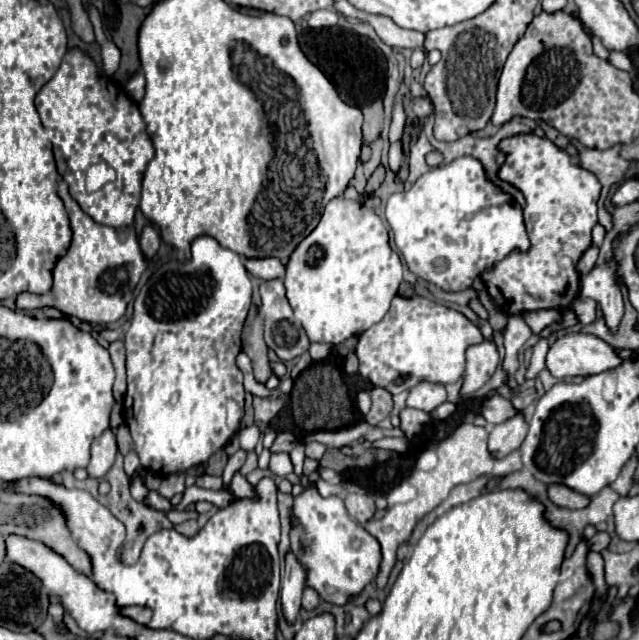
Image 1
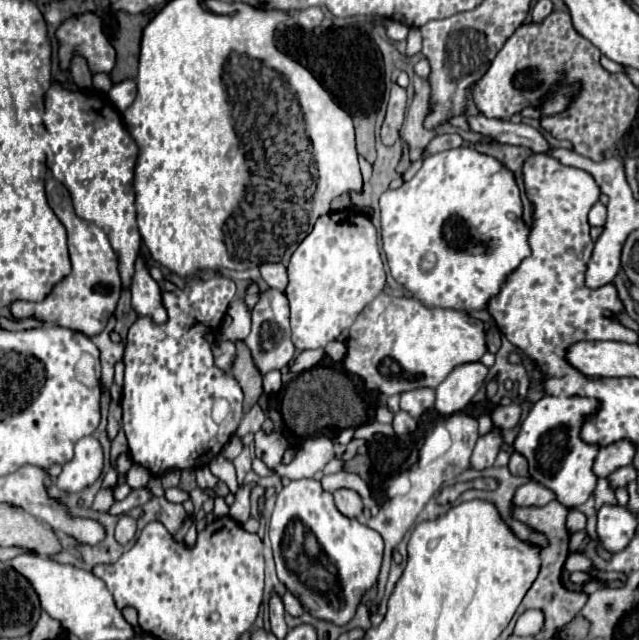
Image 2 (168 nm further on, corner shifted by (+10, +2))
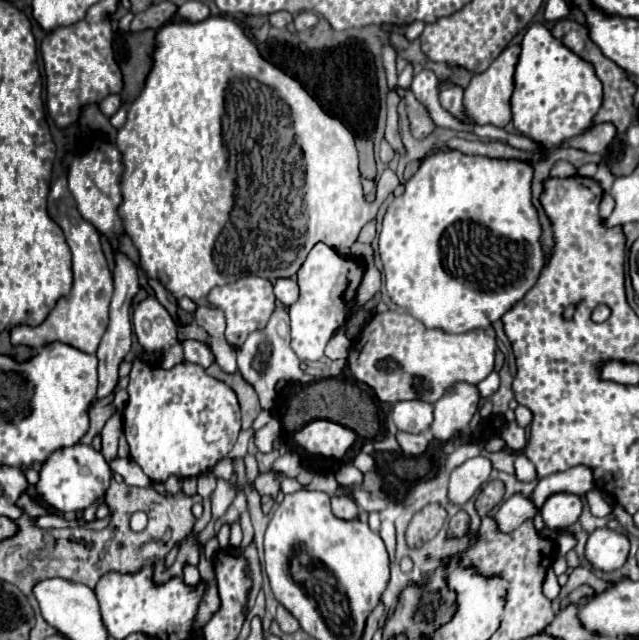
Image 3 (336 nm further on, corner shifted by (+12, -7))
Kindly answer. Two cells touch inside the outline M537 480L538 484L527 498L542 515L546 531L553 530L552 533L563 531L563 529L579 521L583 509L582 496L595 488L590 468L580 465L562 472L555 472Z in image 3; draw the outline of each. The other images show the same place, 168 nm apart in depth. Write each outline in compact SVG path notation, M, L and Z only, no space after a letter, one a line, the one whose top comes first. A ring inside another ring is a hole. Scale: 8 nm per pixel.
M582 465L538 478L538 484L527 498L540 511L552 494L568 493L584 496L595 488L592 470Z
M564 492L552 494L539 511L546 525L545 530L548 532L553 530L552 533L563 531L563 529L579 521L583 509L581 499L582 496L577 494Z

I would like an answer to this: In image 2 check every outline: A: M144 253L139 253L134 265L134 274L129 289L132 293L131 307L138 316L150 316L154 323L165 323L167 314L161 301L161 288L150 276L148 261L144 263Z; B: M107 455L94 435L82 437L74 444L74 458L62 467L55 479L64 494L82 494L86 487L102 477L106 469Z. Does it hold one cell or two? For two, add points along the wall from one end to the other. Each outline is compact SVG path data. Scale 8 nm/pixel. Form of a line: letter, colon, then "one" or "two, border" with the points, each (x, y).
A: one
B: one

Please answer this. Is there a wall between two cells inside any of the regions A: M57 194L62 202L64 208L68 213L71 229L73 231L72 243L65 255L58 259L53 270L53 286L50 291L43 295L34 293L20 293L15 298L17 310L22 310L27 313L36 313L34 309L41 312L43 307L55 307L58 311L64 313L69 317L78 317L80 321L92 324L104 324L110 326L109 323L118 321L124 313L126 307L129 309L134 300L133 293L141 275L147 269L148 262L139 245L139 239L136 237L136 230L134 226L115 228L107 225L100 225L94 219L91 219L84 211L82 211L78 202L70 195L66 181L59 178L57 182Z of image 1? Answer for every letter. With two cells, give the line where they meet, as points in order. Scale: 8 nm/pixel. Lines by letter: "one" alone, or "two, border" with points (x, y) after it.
A: one

